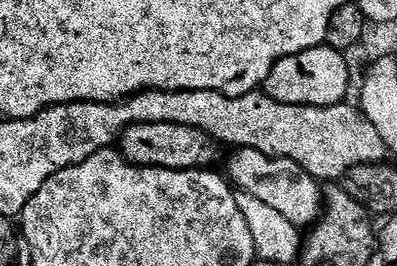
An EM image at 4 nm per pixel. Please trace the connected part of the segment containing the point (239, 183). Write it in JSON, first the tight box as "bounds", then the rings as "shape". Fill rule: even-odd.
{"bounds":[227,148,324,230],"shape":[[[235,148],[232,153],[227,168],[231,171],[230,183],[238,191],[253,194],[253,198],[261,198],[261,202],[266,202],[271,209],[289,218],[289,222],[293,222],[300,230],[314,225],[315,221],[323,215],[324,189],[320,181],[310,176],[301,166],[297,166],[297,162],[261,154],[261,150],[252,148]]]}

